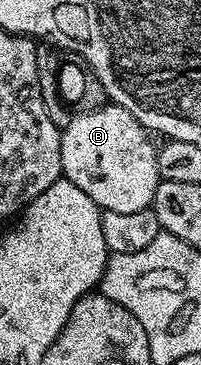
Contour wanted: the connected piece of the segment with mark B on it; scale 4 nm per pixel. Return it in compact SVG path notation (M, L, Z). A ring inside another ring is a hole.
M116 105L97 107L94 111L85 111L82 115L74 114L69 124L61 132L61 173L70 179L102 212L137 213L152 208L155 189L159 182L157 174L157 147L152 143L150 132L127 109Z

